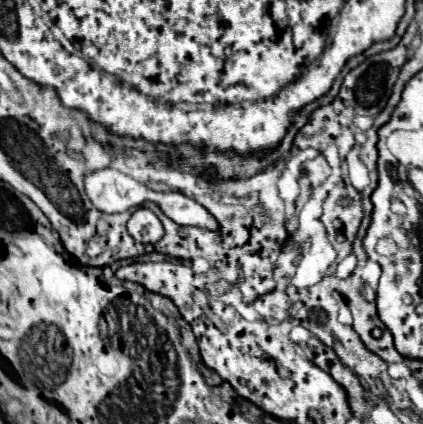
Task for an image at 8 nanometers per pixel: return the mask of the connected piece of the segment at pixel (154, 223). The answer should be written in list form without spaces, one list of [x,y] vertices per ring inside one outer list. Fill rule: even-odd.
[[[138,208],[128,220],[130,236],[140,244],[156,244],[164,236],[164,228],[152,210]]]

